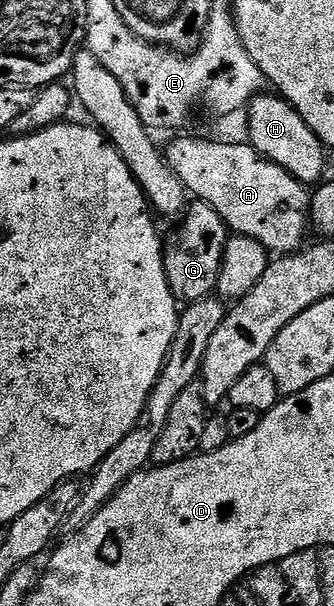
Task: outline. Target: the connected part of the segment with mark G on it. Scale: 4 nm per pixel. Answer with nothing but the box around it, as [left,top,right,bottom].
[165,200,231,305]

